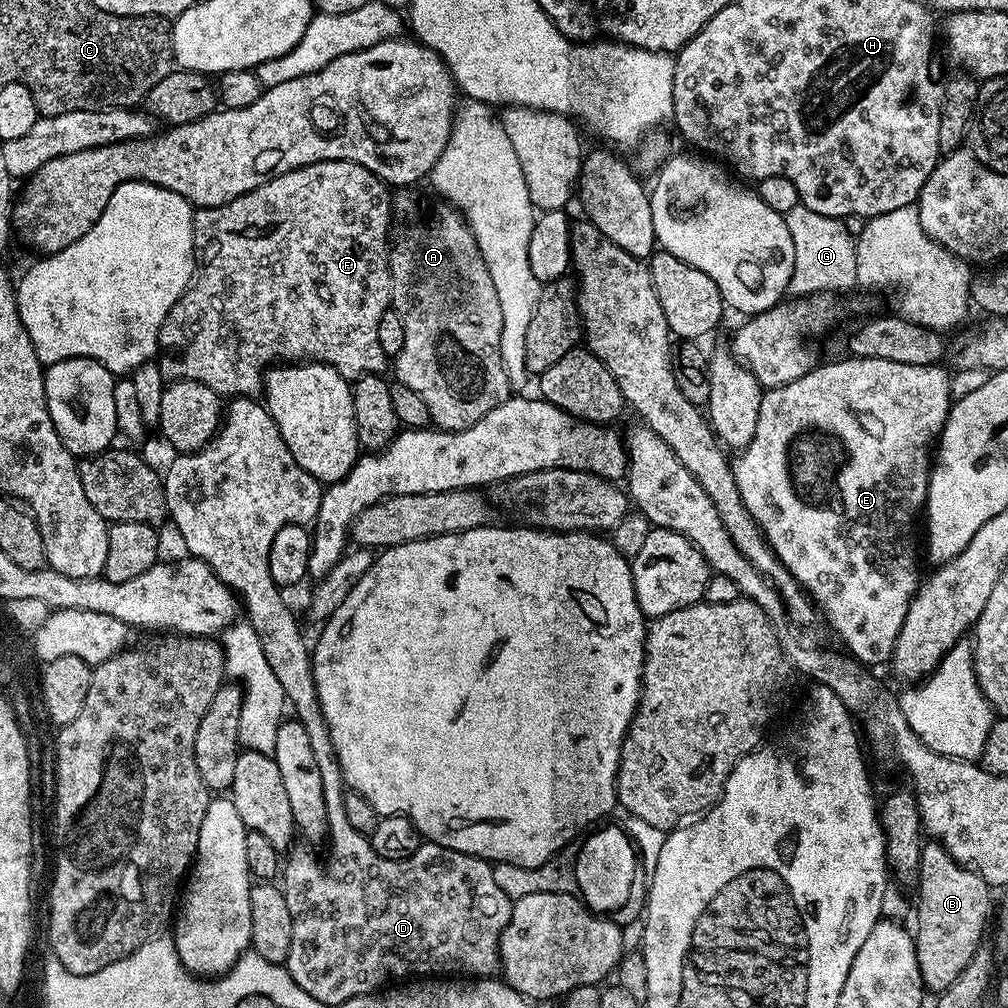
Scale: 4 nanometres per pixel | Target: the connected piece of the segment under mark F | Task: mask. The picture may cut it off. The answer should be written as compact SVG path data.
M323 160L322 162L307 164L301 168L290 170L286 174L282 174L278 178L274 178L270 182L266 182L262 186L258 186L254 190L242 194L238 198L234 198L228 204L222 205L221 208L196 208L192 213L192 250L194 253L194 264L198 271L195 273L194 279L189 284L188 289L178 298L178 302L174 302L170 314L166 314L166 322L162 322L160 347L158 349L158 363L161 374L169 381L193 380L194 382L202 382L206 386L210 386L210 390L214 390L222 398L235 398L238 396L256 398L263 393L264 378L268 369L273 367L277 362L315 362L317 364L329 364L330 367L338 370L338 374L342 374L344 379L349 382L355 381L358 376L383 373L385 371L383 368L384 363L386 363L386 357L382 346L378 342L378 322L382 322L382 314L389 311L392 302L392 279L390 278L390 270L388 269L388 253L390 251L388 223L392 220L392 212L394 213L394 200L390 195L389 185L379 180L370 170L366 170L366 166L355 164L354 162L346 162L345 160Z

